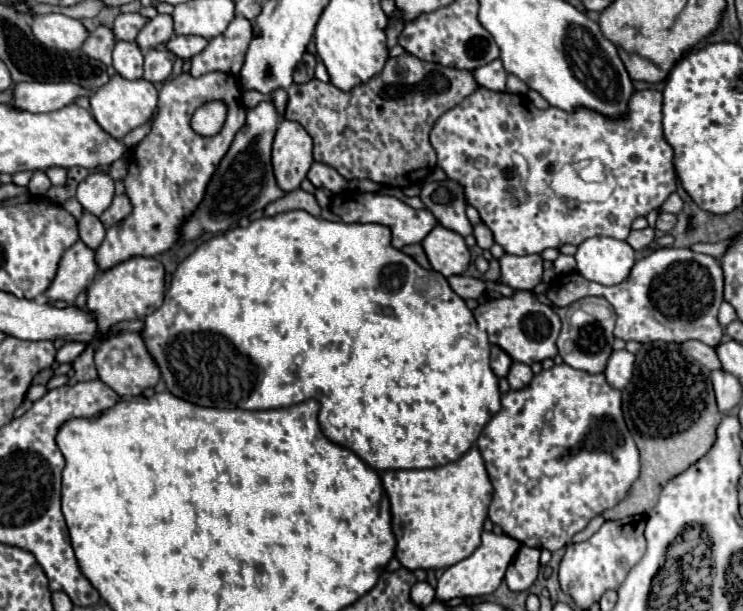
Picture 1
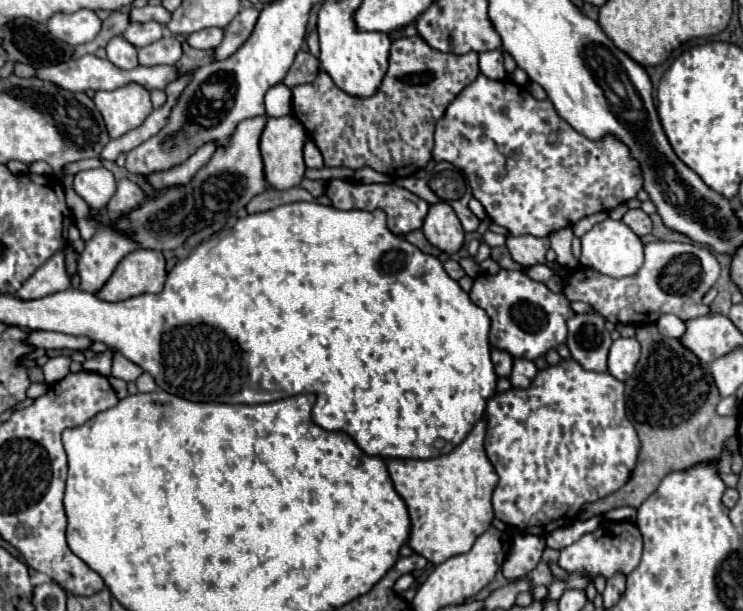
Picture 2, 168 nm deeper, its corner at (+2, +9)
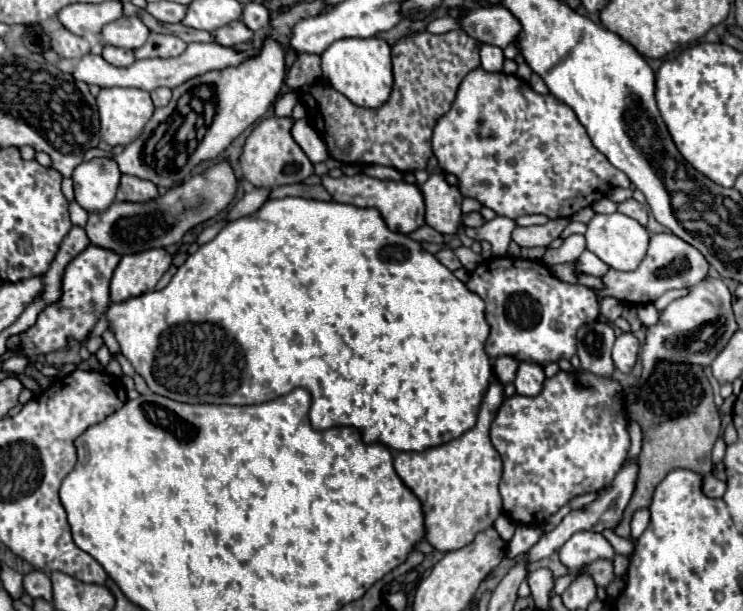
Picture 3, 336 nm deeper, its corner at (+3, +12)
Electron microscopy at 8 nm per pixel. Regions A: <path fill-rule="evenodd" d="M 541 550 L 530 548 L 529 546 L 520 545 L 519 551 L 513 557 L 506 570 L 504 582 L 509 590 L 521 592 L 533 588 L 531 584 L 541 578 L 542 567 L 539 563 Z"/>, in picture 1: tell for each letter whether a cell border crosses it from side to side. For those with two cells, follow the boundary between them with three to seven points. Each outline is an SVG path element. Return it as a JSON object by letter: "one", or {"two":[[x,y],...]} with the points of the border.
{"A":"one"}

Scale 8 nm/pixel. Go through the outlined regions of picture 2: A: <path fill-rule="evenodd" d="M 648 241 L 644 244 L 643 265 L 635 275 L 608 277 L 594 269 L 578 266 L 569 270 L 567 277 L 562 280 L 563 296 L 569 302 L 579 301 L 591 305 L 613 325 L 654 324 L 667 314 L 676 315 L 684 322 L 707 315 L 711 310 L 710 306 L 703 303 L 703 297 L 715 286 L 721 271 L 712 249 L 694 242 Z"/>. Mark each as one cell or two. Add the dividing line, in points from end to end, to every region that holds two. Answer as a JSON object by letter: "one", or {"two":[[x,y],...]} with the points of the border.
{"A":"one"}

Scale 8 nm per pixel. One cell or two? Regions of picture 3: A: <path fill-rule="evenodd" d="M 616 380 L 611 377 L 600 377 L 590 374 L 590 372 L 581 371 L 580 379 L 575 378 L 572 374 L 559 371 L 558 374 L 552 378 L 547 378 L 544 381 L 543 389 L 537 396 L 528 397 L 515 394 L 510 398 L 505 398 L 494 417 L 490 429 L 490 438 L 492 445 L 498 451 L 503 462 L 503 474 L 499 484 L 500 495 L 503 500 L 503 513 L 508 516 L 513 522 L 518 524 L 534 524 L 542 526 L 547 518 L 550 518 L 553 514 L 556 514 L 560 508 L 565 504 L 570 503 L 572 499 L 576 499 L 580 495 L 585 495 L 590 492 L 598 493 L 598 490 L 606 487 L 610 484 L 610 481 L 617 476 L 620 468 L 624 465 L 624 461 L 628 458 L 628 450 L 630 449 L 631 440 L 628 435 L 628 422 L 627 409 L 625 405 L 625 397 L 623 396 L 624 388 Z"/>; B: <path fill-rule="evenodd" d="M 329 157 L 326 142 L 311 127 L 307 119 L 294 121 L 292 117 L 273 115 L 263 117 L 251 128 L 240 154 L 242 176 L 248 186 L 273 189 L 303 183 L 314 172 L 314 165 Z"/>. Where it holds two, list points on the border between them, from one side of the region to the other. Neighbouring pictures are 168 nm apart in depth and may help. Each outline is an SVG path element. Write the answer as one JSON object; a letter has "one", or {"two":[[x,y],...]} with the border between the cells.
{"A":"one","B":{"two":[[294,121],[290,131],[291,137],[313,165]]}}

